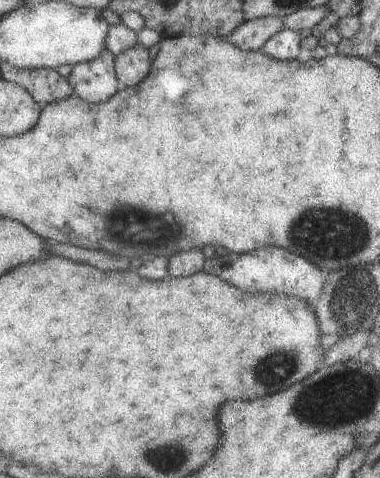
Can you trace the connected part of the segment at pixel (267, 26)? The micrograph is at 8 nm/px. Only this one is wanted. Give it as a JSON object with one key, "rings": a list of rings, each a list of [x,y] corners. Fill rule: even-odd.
{"rings":[[[259,17],[239,23],[224,39],[242,51],[259,51],[262,44],[284,28],[282,18]]]}

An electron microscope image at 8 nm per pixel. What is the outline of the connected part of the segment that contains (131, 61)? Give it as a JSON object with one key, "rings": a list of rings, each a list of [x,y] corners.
{"rings":[[[135,43],[119,56],[115,56],[114,68],[117,72],[119,89],[134,87],[152,68],[152,58],[145,47]]]}

